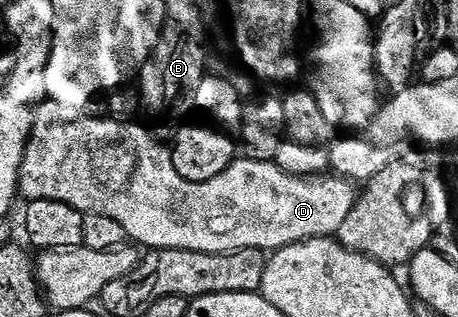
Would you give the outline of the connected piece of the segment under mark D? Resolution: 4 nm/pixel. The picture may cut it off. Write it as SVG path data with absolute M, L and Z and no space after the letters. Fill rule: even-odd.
M48 99L47 101L39 104L35 108L36 116L34 117L34 125L32 126L32 136L28 139L28 148L24 151L24 160L22 161L22 165L20 166L20 189L19 194L21 196L25 195L25 200L31 201L33 199L45 199L46 201L62 201L66 205L70 205L74 209L78 209L79 211L83 211L85 215L93 215L94 213L102 213L102 217L114 217L114 221L120 222L122 225L122 229L126 229L126 233L128 234L129 240L133 244L139 245L144 249L155 249L158 251L165 251L166 249L182 249L183 251L197 251L198 253L226 253L227 251L241 251L242 249L258 249L259 251L265 253L271 253L273 251L277 251L279 247L285 247L286 245L290 245L291 243L297 243L298 241L306 241L307 239L323 239L325 237L335 236L336 231L342 225L342 221L346 221L346 217L350 217L350 209L357 201L358 195L354 190L352 192L353 184L349 182L349 180L342 179L339 177L331 177L332 179L328 179L329 177L305 177L303 175L287 175L280 166L277 165L274 161L271 163L267 163L266 161L254 161L253 159L249 159L247 157L238 157L236 160L232 162L225 169L222 174L218 177L214 177L210 181L202 181L201 183L191 183L190 181L186 181L181 175L178 173L178 169L174 169L174 161L172 160L171 150L167 146L164 147L159 143L158 140L155 139L154 136L151 135L150 132L147 131L146 128L143 127L142 124L136 123L140 121L125 121L123 119L99 119L96 115L89 115L87 113L81 113L75 107L67 107L66 105L58 105L58 101L54 101L53 99Z

